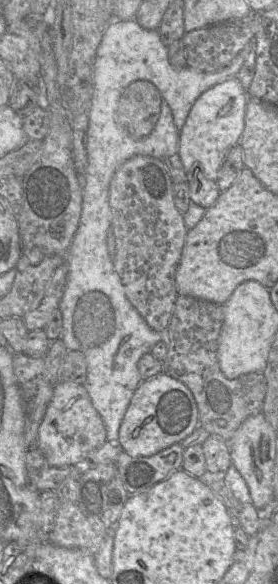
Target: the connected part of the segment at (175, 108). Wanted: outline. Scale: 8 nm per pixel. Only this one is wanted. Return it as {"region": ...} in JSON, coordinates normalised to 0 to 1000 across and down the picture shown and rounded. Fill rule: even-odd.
{"region":[[[486,33],[403,34],[381,46],[367,70],[349,84],[338,110],[338,151],[317,190],[313,223],[313,284],[295,300],[299,342],[284,385],[237,435],[245,457],[241,485],[212,529],[227,541],[219,580],[245,601],[288,601],[313,620],[313,651],[302,658],[331,692],[360,709],[385,738],[385,755],[403,762],[428,759],[428,736],[482,671],[514,652],[496,622],[504,613],[572,584],[594,582],[594,568],[543,563],[493,529],[453,507],[432,473],[410,461],[392,435],[385,406],[403,384],[403,363],[392,351],[392,320],[421,288],[453,274],[493,265],[543,267],[590,274],[633,264],[644,250],[644,224],[665,212],[673,199],[705,170],[752,151],[853,132],[881,101],[921,82],[910,63],[860,89],[835,106],[777,123],[727,123],[669,113],[626,116],[604,99],[604,80],[579,68],[568,51],[529,51]],[[529,137],[550,142],[583,164],[576,200],[547,226],[511,240],[478,240],[417,209],[417,188],[442,154],[475,140]]]}

